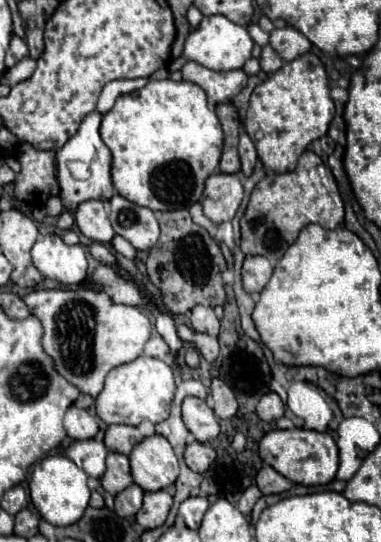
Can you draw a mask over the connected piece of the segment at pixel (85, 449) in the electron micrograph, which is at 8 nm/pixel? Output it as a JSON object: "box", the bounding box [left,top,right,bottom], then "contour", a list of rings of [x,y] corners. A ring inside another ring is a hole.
{"box":[66,439,108,479],"contour":[[[86,439],[86,441],[74,441],[66,455],[80,467],[86,471],[88,477],[100,479],[106,471],[106,455],[108,449],[102,441],[98,439]]]}

